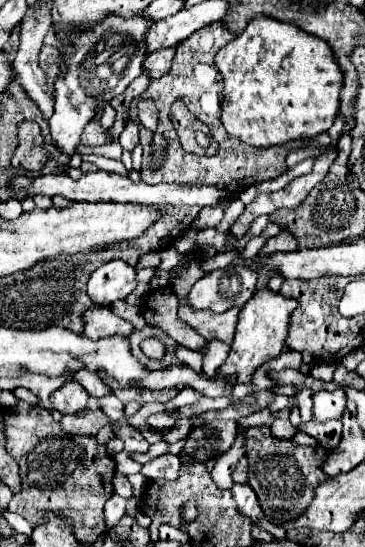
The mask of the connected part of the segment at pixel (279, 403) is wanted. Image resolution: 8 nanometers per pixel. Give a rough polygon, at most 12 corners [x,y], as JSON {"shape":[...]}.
{"shape":[[275,394],[271,412],[279,412],[285,406],[297,406],[295,396]]}

